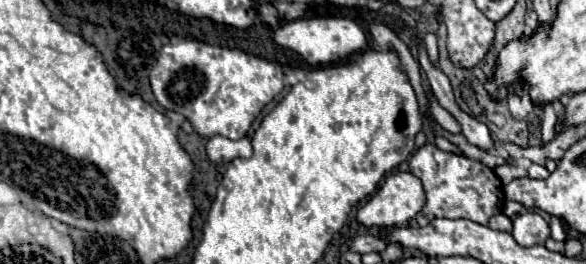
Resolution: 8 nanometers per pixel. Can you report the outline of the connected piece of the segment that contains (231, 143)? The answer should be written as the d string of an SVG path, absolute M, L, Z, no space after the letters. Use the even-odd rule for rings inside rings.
M213 136L207 142L207 156L213 164L225 164L239 156L251 156L251 142L249 138L229 140L225 136Z

